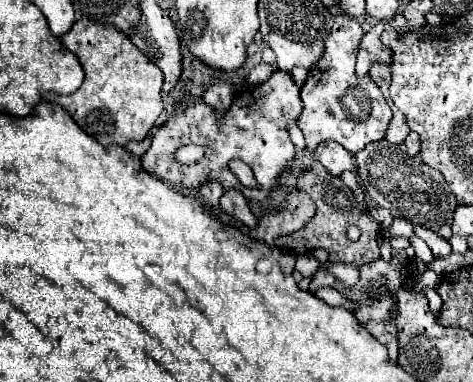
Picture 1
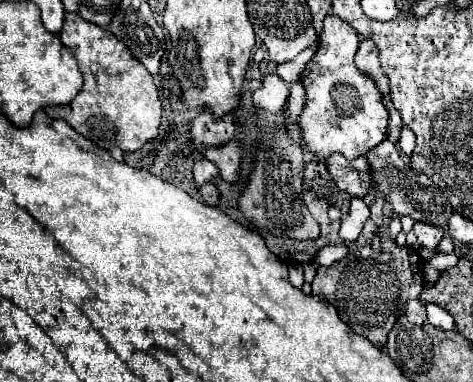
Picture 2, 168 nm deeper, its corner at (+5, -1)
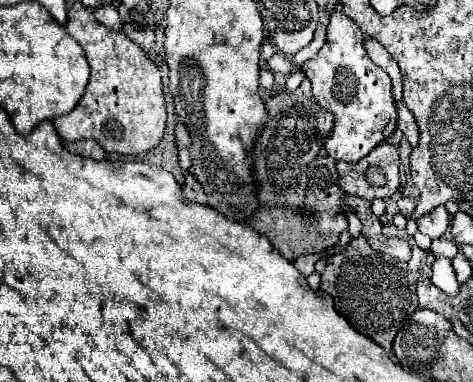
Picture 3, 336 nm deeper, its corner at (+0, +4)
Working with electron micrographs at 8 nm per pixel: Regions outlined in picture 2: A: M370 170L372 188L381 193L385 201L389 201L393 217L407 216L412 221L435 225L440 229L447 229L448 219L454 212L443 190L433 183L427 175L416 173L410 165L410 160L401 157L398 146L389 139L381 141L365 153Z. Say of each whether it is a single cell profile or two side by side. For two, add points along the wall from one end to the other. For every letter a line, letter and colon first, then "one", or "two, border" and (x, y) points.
A: one

